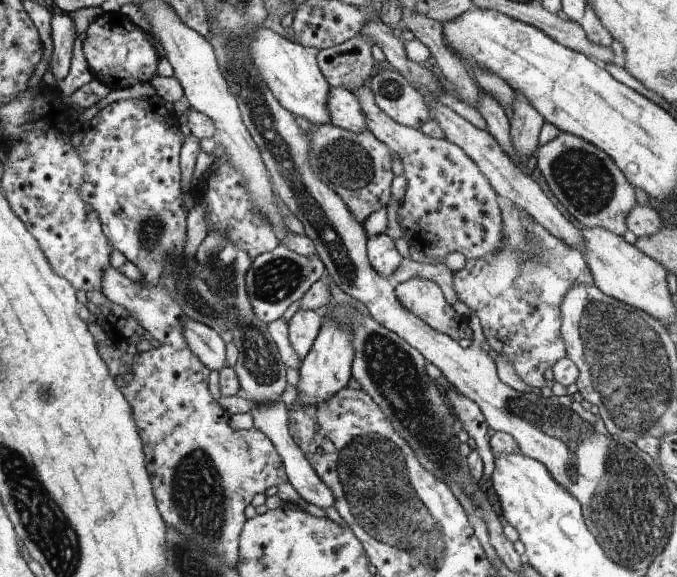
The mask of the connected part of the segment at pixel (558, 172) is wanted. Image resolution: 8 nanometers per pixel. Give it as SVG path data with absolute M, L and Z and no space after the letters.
M561 131L548 144L539 145L534 156L552 194L580 224L586 228L604 228L619 236L629 230L626 216L635 209L635 188L610 155L586 139Z

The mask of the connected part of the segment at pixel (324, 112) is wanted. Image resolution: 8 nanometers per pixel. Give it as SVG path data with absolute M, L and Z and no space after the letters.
M266 25L255 33L251 41L252 62L260 72L260 78L267 83L272 94L294 116L301 116L314 126L331 123L329 100L331 86L319 68L319 51L302 46L284 33L276 33L271 25Z

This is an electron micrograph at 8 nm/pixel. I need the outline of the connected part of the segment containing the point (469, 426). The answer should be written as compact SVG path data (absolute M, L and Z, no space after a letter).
M456 390L443 392L448 405L456 410L457 418L464 424L464 430L474 439L476 450L480 452L483 461L484 476L491 476L495 470L495 458L490 448L488 424L478 406Z

